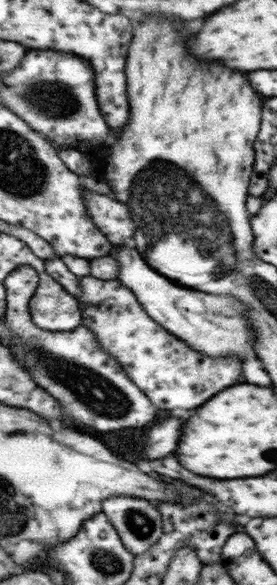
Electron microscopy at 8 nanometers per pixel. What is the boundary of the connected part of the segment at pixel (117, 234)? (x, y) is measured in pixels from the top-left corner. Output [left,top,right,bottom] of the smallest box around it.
[82,189,136,245]

